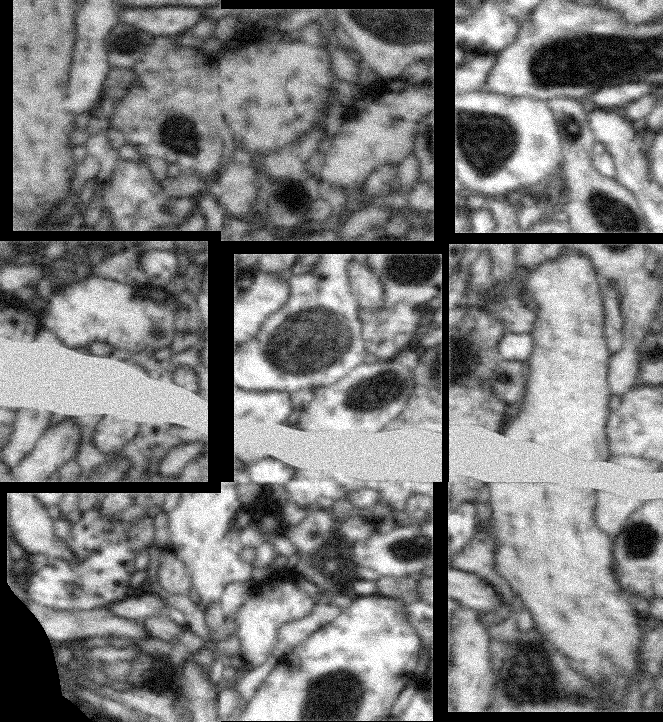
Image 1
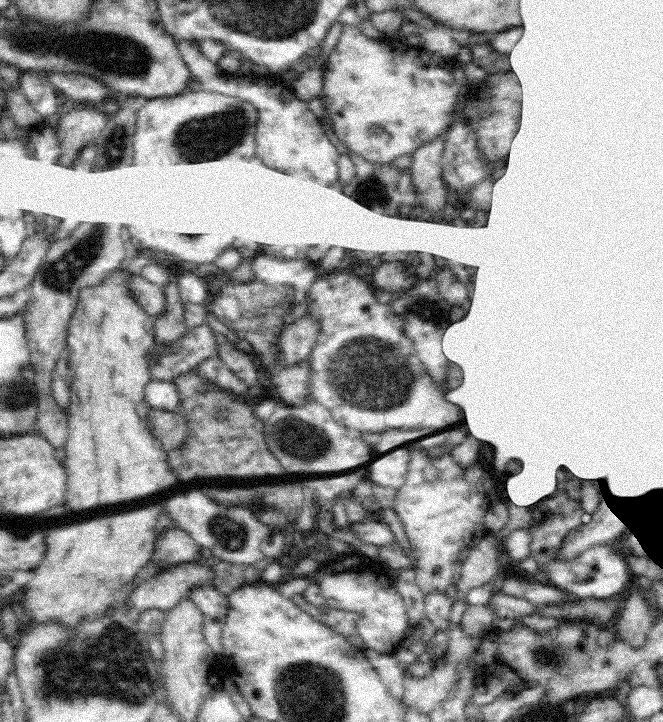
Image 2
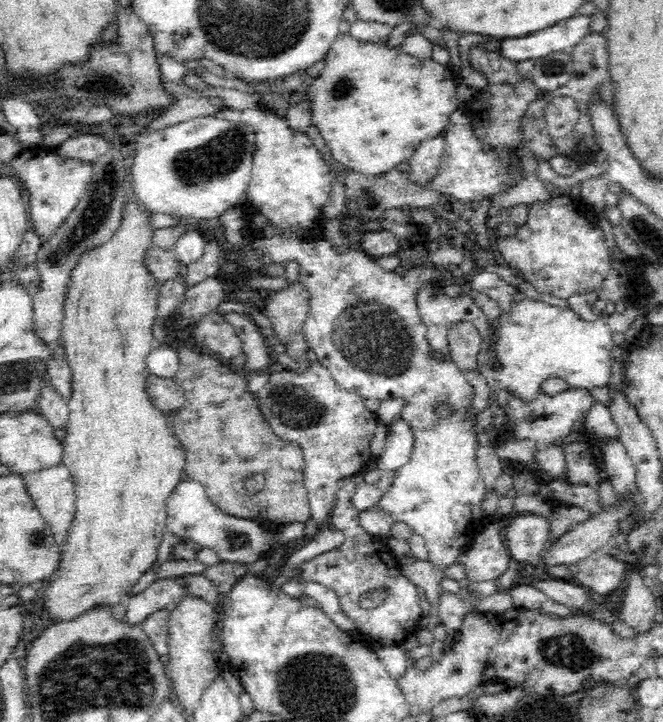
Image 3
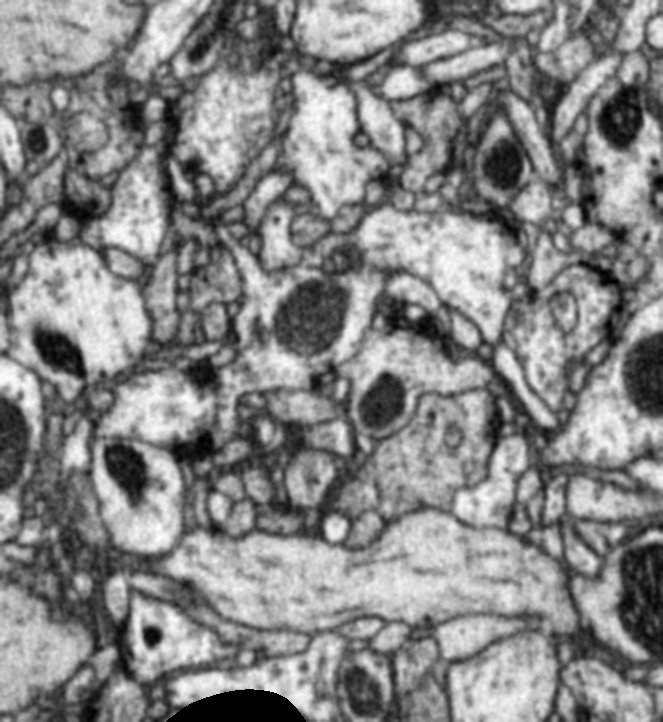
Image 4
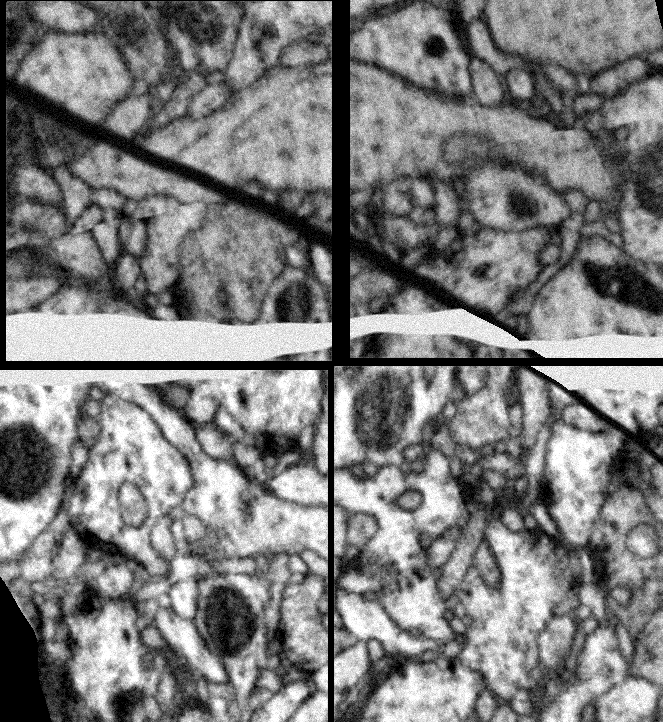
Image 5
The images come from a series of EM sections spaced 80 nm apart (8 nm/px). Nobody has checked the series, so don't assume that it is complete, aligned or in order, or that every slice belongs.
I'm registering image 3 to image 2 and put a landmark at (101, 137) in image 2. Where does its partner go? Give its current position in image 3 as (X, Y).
(93, 160)

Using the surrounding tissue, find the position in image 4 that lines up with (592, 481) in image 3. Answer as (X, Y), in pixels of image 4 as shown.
(449, 99)

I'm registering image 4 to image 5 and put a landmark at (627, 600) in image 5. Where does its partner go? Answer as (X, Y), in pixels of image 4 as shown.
(119, 80)

